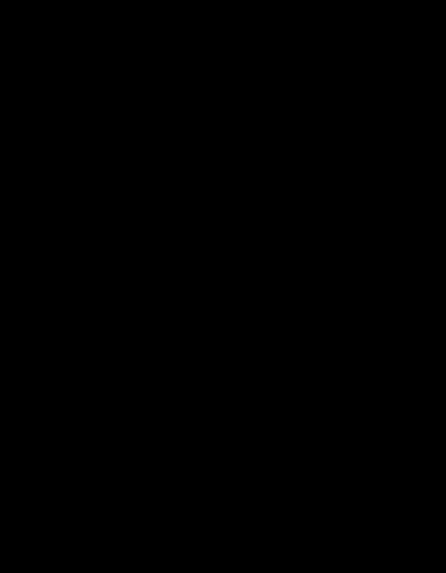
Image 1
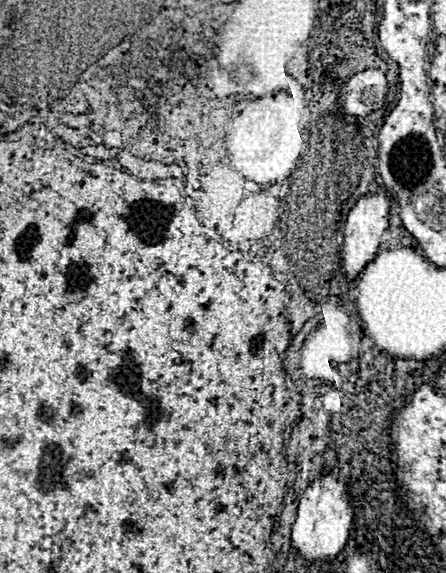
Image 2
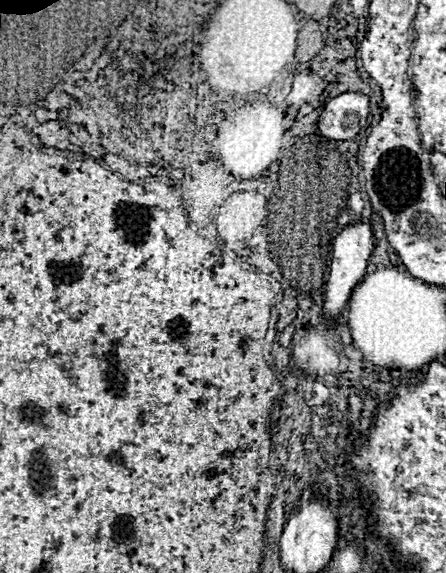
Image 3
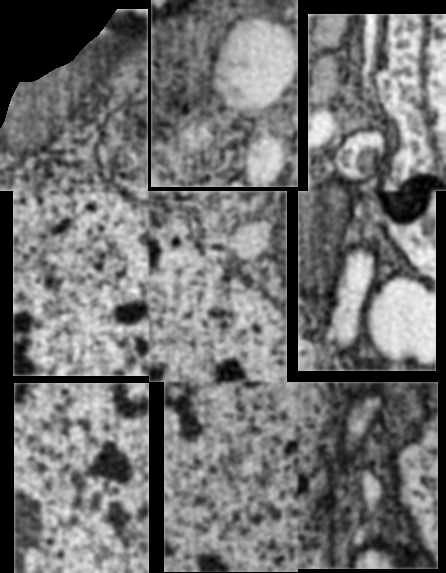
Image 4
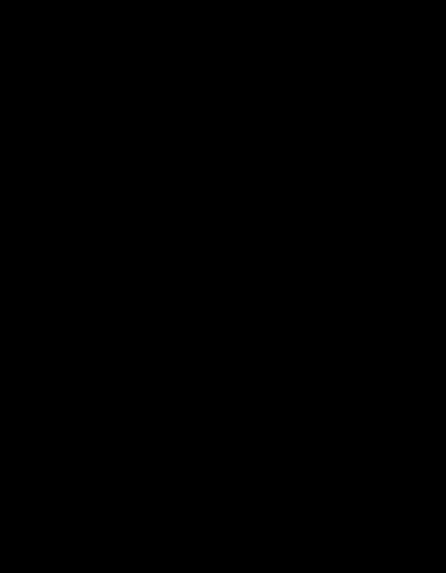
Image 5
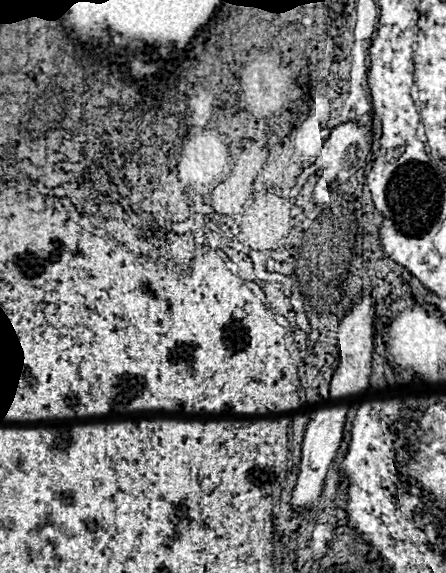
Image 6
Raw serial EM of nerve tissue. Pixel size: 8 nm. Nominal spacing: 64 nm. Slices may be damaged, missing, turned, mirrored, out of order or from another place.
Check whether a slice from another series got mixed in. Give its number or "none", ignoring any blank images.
none

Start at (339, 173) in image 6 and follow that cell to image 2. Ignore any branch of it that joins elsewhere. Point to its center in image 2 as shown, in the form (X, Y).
(367, 90)

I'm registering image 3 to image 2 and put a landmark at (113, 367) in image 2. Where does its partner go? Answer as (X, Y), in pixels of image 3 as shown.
(100, 368)

